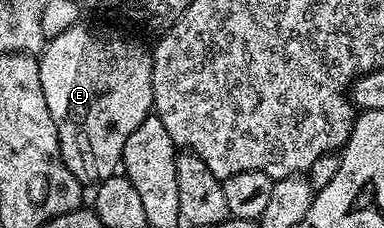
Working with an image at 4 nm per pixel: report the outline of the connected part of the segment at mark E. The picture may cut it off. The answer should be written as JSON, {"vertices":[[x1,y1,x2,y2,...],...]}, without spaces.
{"vertices":[[78,25,67,29,67,33,59,33,59,37,48,40,39,55,39,81,43,81,43,97,47,97,47,109,51,113,51,121,55,121,55,129,59,133,59,149,67,169,75,173,75,177,83,185,96,185,107,177,115,174,121,167,121,154,123,145,127,145,127,137,143,125,143,121,151,114,153,106,153,57,150,48,144,47,141,43,136,43,133,39,120,39,117,35,112,35,109,31,92,31,86,25]]}

